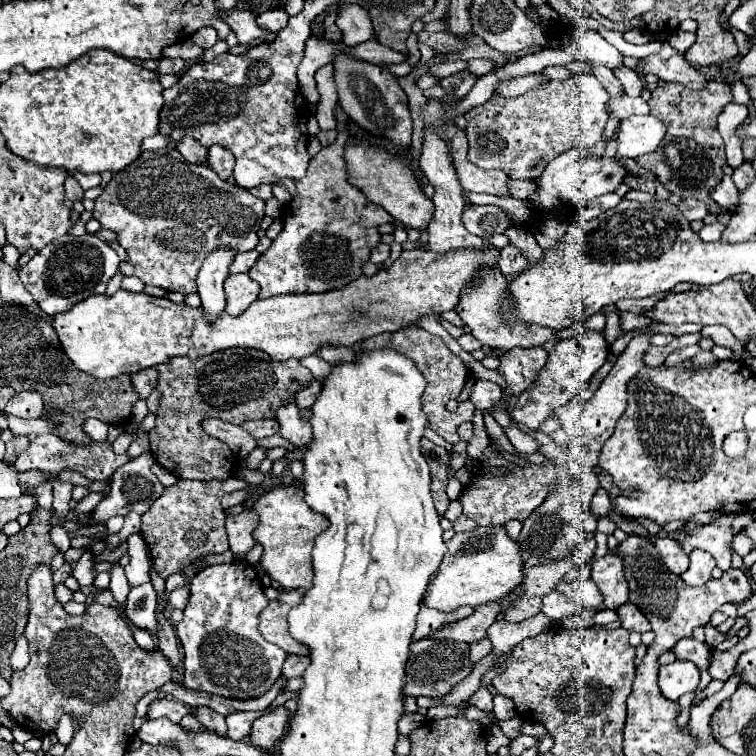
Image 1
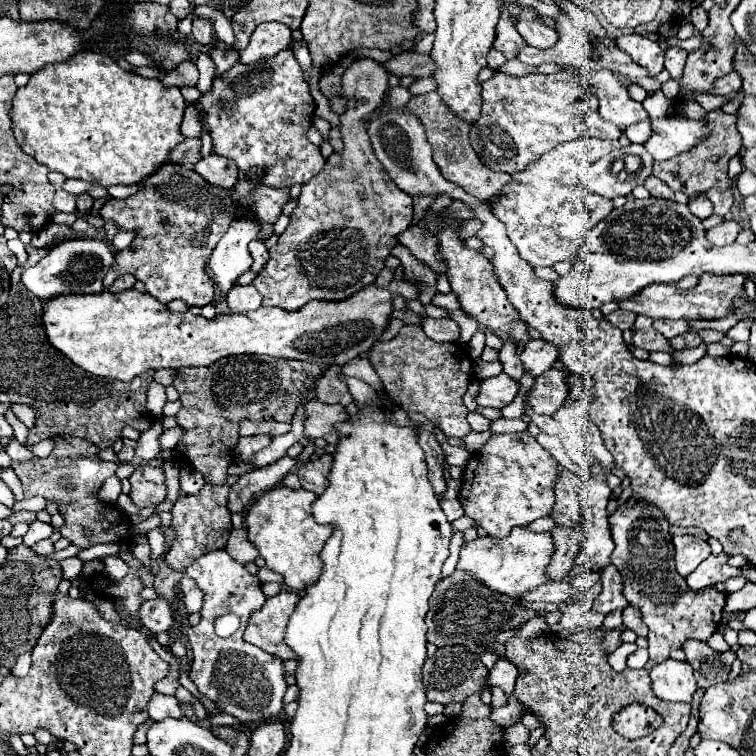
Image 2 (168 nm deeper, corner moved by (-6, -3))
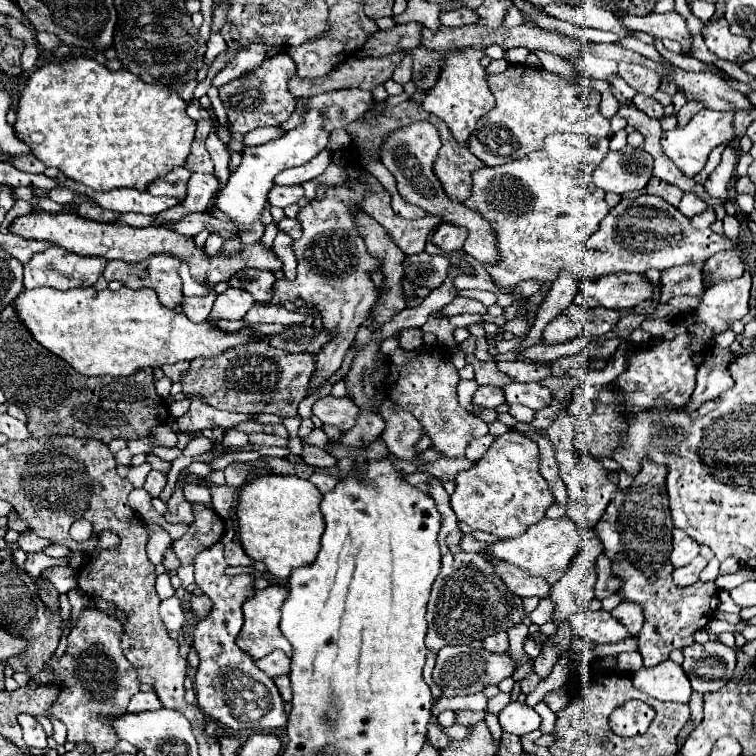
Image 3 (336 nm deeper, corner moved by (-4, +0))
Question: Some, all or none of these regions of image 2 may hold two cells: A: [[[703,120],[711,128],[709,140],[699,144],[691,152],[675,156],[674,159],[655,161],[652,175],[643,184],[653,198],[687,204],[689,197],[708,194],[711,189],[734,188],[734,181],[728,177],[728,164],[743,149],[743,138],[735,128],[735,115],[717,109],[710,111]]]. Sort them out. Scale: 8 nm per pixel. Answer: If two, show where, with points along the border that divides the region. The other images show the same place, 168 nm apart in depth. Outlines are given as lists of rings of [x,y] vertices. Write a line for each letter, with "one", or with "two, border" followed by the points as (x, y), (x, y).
A: two, border (652, 175), (665, 182), (673, 190), (682, 191), (688, 197)

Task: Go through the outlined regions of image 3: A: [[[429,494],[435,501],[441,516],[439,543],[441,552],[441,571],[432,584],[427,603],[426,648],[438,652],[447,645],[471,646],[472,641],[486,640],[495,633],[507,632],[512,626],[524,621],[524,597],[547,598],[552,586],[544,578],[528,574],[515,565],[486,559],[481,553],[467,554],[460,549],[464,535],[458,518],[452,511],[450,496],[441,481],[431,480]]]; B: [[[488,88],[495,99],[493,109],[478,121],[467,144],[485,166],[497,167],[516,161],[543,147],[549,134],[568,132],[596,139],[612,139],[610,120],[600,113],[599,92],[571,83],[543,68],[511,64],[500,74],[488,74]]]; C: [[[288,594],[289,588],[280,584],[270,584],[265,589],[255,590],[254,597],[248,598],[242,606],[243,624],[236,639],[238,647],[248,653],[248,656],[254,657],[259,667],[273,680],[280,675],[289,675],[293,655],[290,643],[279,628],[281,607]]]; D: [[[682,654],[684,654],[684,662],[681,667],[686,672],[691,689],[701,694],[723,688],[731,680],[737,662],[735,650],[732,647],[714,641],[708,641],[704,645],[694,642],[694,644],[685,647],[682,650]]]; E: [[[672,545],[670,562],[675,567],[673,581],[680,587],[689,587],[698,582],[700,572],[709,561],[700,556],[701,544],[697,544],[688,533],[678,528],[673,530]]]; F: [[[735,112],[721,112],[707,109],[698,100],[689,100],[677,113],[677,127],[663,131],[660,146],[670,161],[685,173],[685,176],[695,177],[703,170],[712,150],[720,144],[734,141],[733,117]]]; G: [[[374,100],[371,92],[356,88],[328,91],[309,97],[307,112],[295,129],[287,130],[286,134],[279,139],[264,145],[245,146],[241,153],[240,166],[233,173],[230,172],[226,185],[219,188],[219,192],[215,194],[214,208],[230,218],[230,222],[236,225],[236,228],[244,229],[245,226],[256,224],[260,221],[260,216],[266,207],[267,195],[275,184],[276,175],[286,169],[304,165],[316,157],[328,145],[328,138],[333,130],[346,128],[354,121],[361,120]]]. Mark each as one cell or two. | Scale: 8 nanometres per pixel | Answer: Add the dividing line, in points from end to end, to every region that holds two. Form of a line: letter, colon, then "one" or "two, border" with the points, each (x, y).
A: two, border (488, 559), (493, 566), (495, 574), (521, 599)
B: one
C: two, border (290, 658), (280, 649), (277, 649), (257, 660)
D: one
E: two, border (699, 554), (689, 563), (675, 568)
F: two, border (704, 108), (696, 112), (683, 124), (677, 125)
G: one

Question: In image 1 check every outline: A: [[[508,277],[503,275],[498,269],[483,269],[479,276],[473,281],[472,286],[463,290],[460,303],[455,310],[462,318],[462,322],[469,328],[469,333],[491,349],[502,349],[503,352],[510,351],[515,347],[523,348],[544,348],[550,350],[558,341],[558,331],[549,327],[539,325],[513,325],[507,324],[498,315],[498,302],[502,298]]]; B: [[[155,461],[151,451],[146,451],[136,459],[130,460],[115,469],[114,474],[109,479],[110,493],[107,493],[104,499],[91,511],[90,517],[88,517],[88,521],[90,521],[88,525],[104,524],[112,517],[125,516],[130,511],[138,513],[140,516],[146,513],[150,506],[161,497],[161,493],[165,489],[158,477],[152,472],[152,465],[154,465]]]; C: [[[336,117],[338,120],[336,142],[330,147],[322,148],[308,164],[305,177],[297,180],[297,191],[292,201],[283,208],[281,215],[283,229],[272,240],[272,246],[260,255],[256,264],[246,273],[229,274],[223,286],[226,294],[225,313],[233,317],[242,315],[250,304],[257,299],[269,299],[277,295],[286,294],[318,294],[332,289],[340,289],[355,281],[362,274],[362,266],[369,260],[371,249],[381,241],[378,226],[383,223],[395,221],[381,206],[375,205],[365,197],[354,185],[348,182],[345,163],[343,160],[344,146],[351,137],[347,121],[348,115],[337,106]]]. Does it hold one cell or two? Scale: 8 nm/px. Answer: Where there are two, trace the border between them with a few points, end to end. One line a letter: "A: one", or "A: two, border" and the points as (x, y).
A: one
B: one
C: two, border (247, 272), (259, 285), (257, 297)

